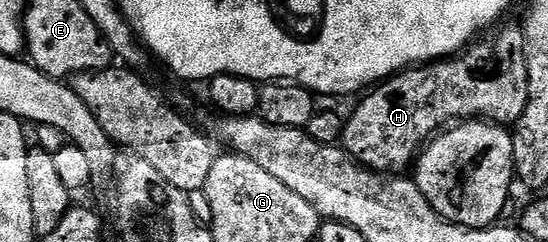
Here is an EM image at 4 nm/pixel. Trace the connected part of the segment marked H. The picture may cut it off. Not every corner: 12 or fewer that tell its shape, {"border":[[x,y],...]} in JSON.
{"border":[[524,30],[403,69],[347,114],[344,150],[404,175],[453,123],[515,126]]}

